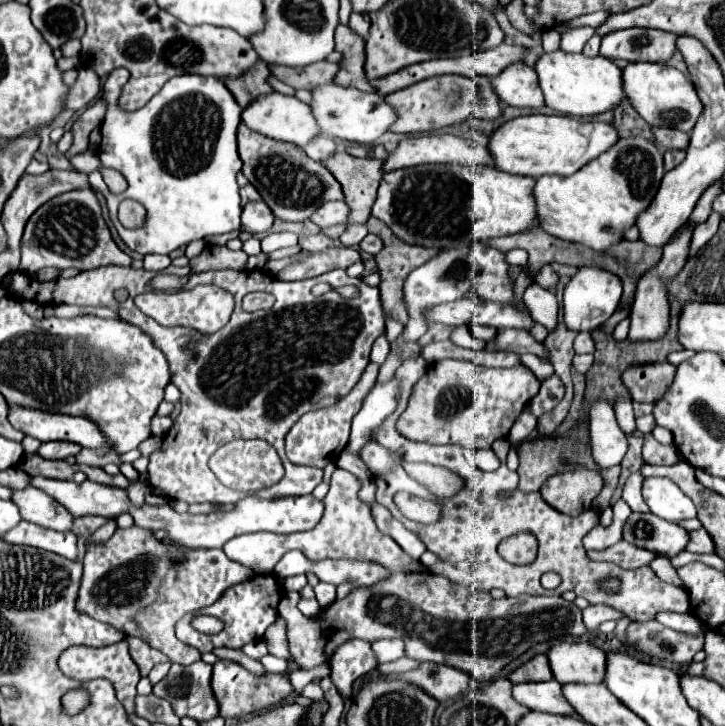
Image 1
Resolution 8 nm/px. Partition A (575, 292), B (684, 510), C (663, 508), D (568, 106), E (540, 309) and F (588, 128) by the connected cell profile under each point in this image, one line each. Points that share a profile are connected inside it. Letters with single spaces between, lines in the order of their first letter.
A
B C
D
E
F

